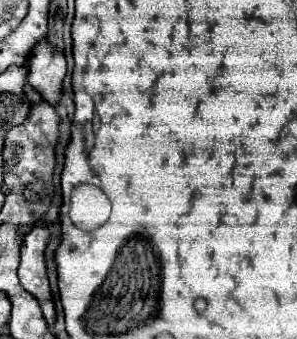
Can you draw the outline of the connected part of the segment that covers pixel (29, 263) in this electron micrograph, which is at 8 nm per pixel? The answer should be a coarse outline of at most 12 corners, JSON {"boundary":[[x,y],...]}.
{"boundary":[[35,227],[21,239],[19,281],[55,323],[45,249],[51,233]]}

